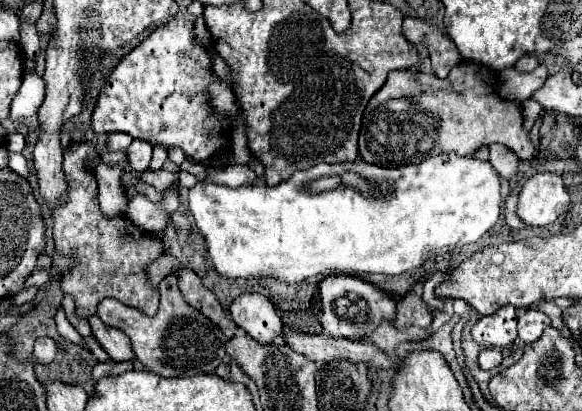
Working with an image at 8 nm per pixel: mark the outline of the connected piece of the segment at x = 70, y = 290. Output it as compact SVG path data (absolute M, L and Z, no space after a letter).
M89 142L65 148L63 174L67 180L67 192L65 204L53 208L53 238L55 250L69 256L73 264L61 280L61 290L75 298L77 314L83 318L95 314L103 298L115 298L153 316L159 306L159 292L147 284L145 266L165 252L163 242L135 228L125 216L105 218L101 214L97 202L97 180L87 170L87 152L95 148L97 146Z

